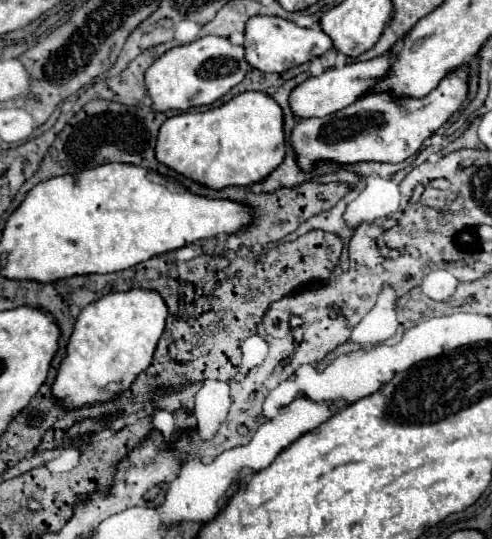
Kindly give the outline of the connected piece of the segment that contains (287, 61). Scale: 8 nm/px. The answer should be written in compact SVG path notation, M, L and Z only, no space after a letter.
M255 16L247 22L243 46L245 46L245 58L253 68L261 72L285 72L293 66L319 58L321 54L333 48L333 40L323 30L301 28L295 22L277 16Z

